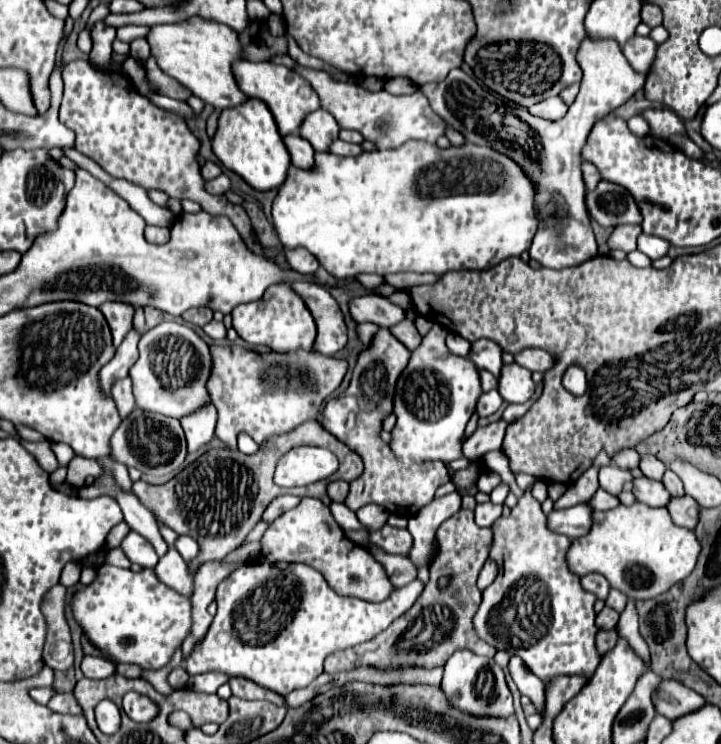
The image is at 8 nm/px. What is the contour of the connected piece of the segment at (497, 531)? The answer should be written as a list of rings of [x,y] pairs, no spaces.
[[[532,486],[524,490],[510,516],[500,516],[492,524],[494,538],[490,558],[498,564],[500,572],[494,583],[482,592],[482,604],[474,616],[474,626],[482,640],[496,650],[520,656],[544,682],[558,674],[592,678],[600,664],[596,652],[598,628],[594,624],[596,598],[586,592],[580,586],[580,578],[568,570],[564,556],[570,540],[546,528],[546,516],[530,490]]]

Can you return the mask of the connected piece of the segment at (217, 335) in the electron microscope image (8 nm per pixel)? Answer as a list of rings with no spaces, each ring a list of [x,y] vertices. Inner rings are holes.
[[[212,320],[212,322],[208,322],[202,330],[204,330],[212,340],[224,340],[224,338],[226,338],[226,328],[224,328],[222,322]]]

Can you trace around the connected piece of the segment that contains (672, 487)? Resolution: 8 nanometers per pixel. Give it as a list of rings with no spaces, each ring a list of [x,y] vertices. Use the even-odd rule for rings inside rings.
[[[666,470],[666,472],[664,472],[664,476],[662,476],[662,484],[664,484],[664,488],[666,488],[672,496],[682,496],[682,494],[684,494],[682,480],[680,480],[672,470]]]

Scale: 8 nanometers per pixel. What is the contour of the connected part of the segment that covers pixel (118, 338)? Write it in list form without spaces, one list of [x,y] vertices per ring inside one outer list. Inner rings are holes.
[[[104,302],[100,306],[100,312],[106,316],[112,336],[114,336],[114,346],[120,346],[124,336],[132,330],[132,316],[134,316],[134,306],[126,302]]]

